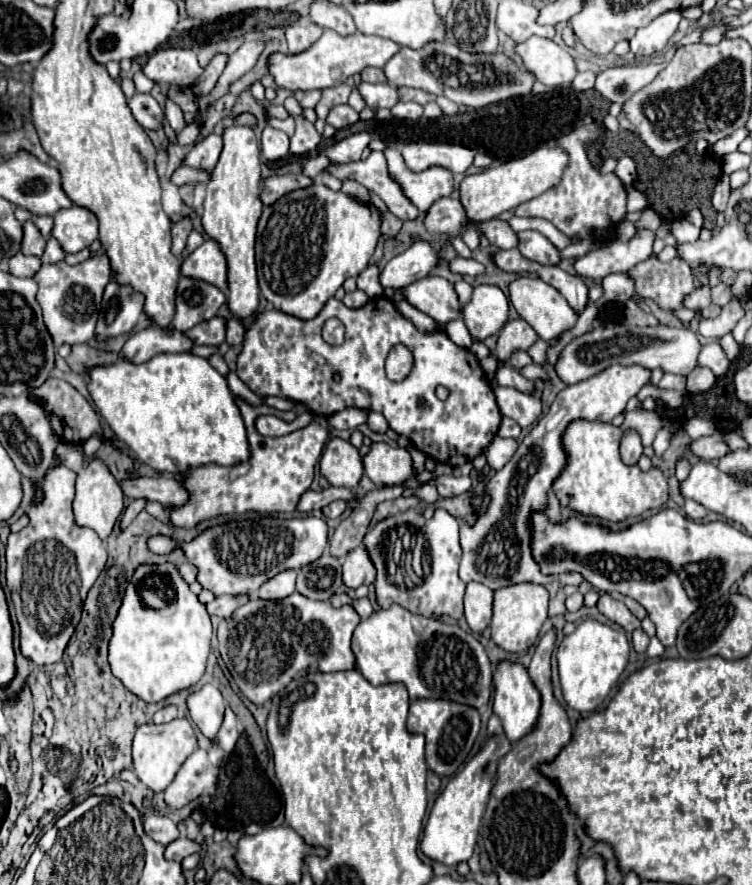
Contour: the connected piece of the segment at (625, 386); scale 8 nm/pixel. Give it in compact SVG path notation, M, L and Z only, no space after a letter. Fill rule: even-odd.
M611 365L603 373L577 385L569 385L557 395L549 413L541 417L539 423L527 433L527 437L515 451L515 455L509 459L509 463L503 469L499 469L493 477L489 477L485 489L477 497L473 497L473 511L477 513L477 519L473 525L461 523L463 557L459 577L465 583L477 581L495 591L527 581L541 585L555 581L555 575L541 575L541 567L537 567L537 561L533 559L533 549L529 547L529 539L533 535L529 531L529 519L533 511L545 513L547 493L555 483L557 475L565 469L567 455L561 443L561 435L565 433L567 425L575 419L601 423L611 421L613 417L625 411L627 401L635 397L637 391L649 383L649 379L651 371L645 367ZM483 495L489 495L491 501L487 509L479 513Z

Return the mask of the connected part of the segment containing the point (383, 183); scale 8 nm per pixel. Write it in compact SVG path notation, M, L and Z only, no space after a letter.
M371 151L365 163L363 161L337 163L337 165L331 163L325 171L341 181L355 179L357 183L365 185L369 191L377 193L385 201L385 205L393 215L397 215L403 221L411 221L419 217L417 207L413 207L413 203L403 195L401 187L389 177L383 151Z

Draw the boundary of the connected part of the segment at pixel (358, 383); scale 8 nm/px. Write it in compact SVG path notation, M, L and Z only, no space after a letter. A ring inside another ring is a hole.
M387 297L369 299L369 303L359 309L349 309L343 301L329 299L323 311L311 321L269 309L257 313L245 333L245 343L237 359L237 375L259 395L275 395L303 403L311 413L321 417L331 417L347 407L383 413L393 431L409 437L427 457L453 467L483 453L497 435L501 411L479 359L445 337L443 331L417 331L413 323L399 315ZM329 317L337 317L345 323L345 343L327 345L323 341L321 327ZM397 343L413 351L415 363L405 381L393 383L385 377L385 359L389 349ZM335 371L341 375L339 383L333 381ZM437 385L449 389L445 401L437 399ZM419 397L427 401L427 407L417 407Z

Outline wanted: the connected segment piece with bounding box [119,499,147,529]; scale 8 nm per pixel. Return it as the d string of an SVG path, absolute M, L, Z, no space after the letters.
M135 499L133 503L129 503L129 505L125 507L123 517L121 517L121 523L119 523L119 525L121 525L121 529L125 529L125 527L127 527L135 517L137 517L137 513L145 507L145 503L147 503L145 499Z

